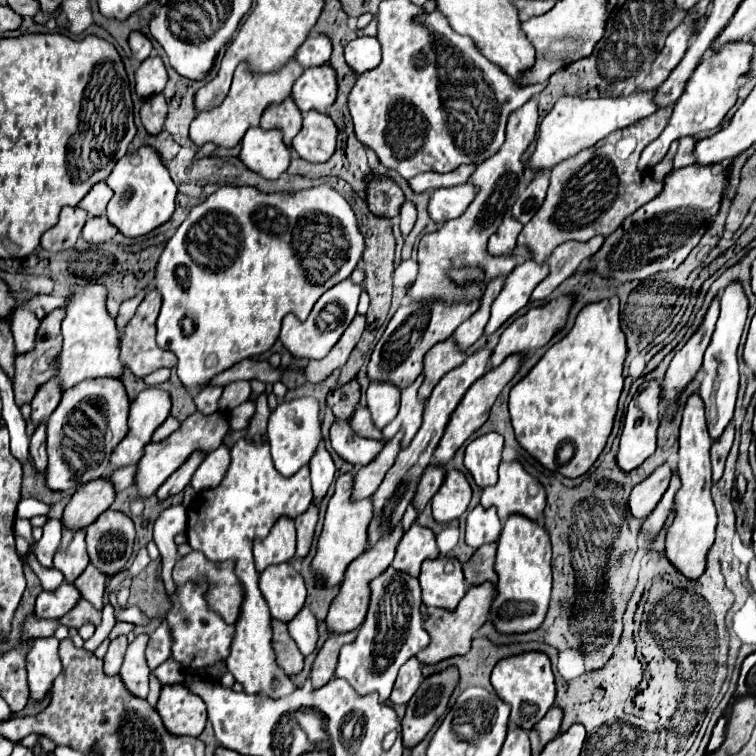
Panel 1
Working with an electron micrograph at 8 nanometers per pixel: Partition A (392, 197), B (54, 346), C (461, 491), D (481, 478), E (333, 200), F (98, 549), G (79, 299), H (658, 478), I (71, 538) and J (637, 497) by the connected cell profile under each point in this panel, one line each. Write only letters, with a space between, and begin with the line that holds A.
A
B
C
D
E
F
G
H J
I

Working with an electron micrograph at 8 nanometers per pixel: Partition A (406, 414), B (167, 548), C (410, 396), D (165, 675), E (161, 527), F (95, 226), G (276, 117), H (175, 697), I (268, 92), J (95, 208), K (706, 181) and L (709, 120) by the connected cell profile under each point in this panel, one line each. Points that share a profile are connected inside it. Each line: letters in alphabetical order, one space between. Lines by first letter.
A C
B E
D
F
G
H
I
J
K
L

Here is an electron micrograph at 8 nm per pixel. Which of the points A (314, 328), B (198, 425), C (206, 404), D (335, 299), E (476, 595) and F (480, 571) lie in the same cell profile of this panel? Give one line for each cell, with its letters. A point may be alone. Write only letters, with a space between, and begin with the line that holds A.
A D
B
C
E
F

